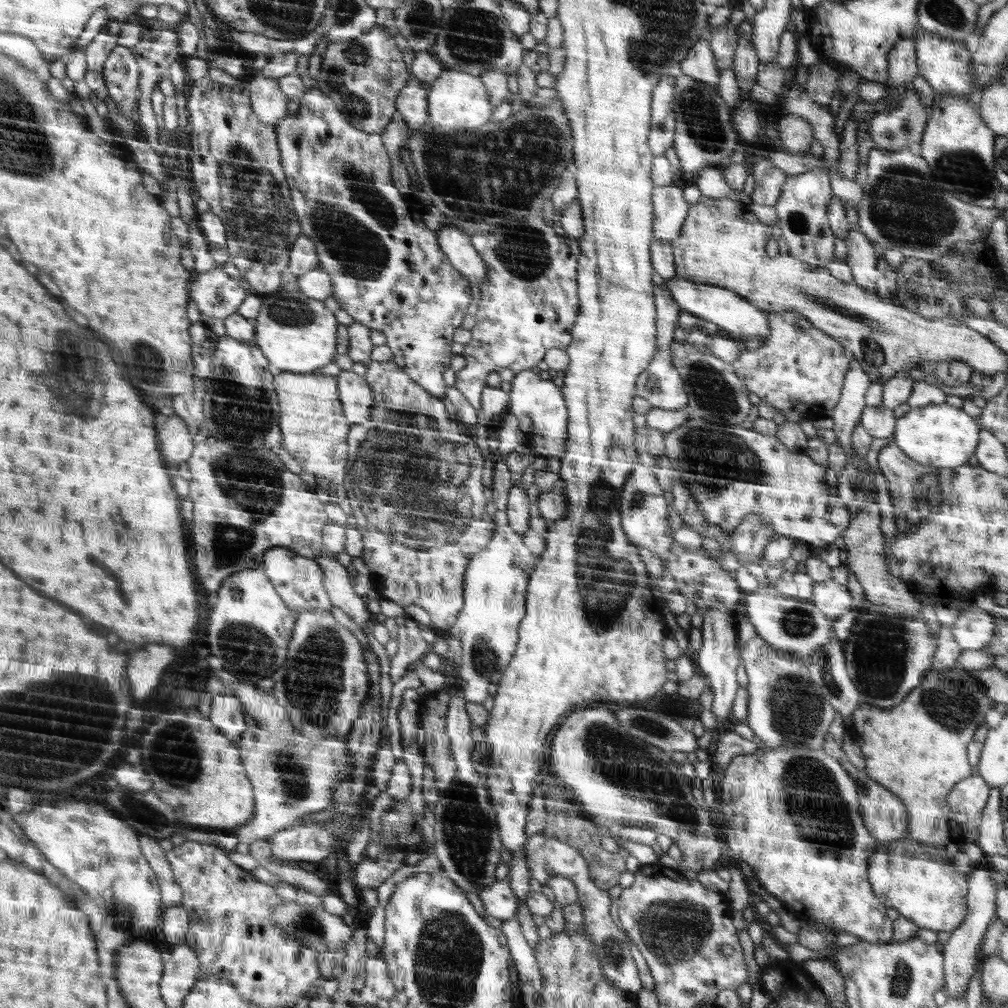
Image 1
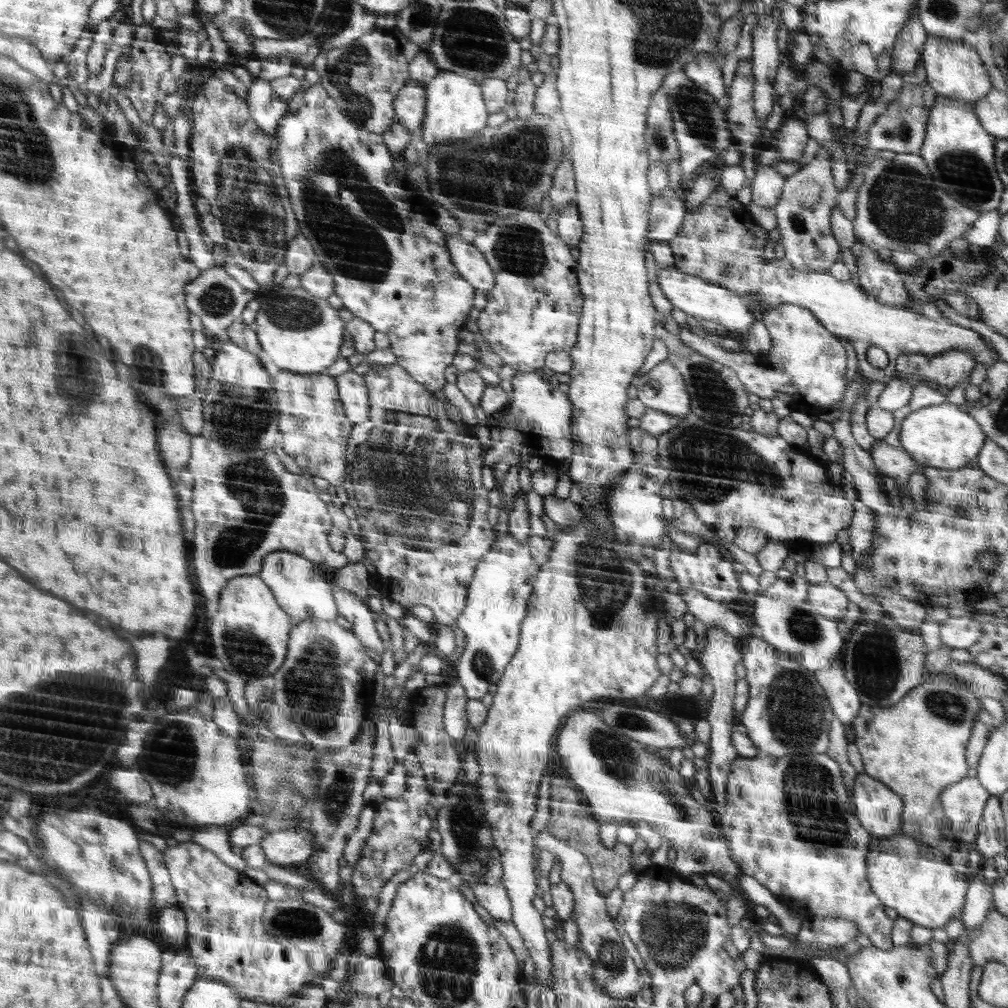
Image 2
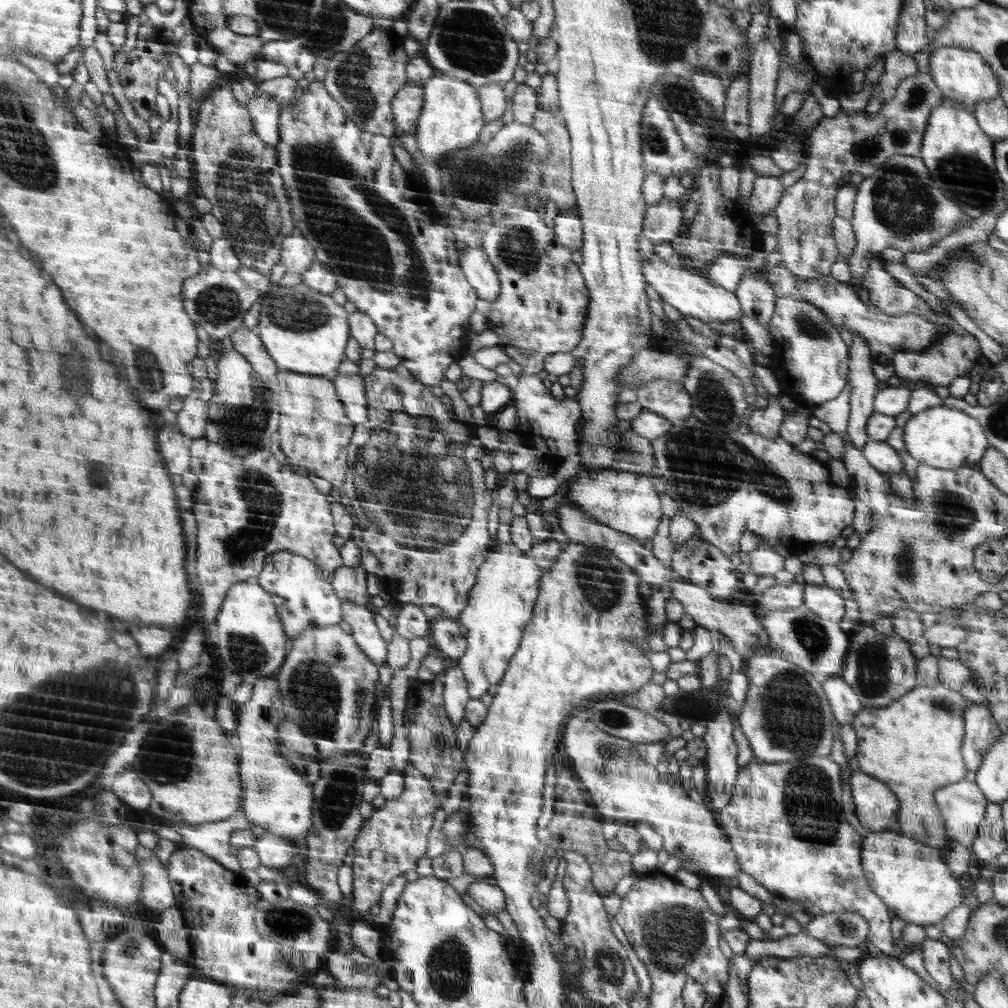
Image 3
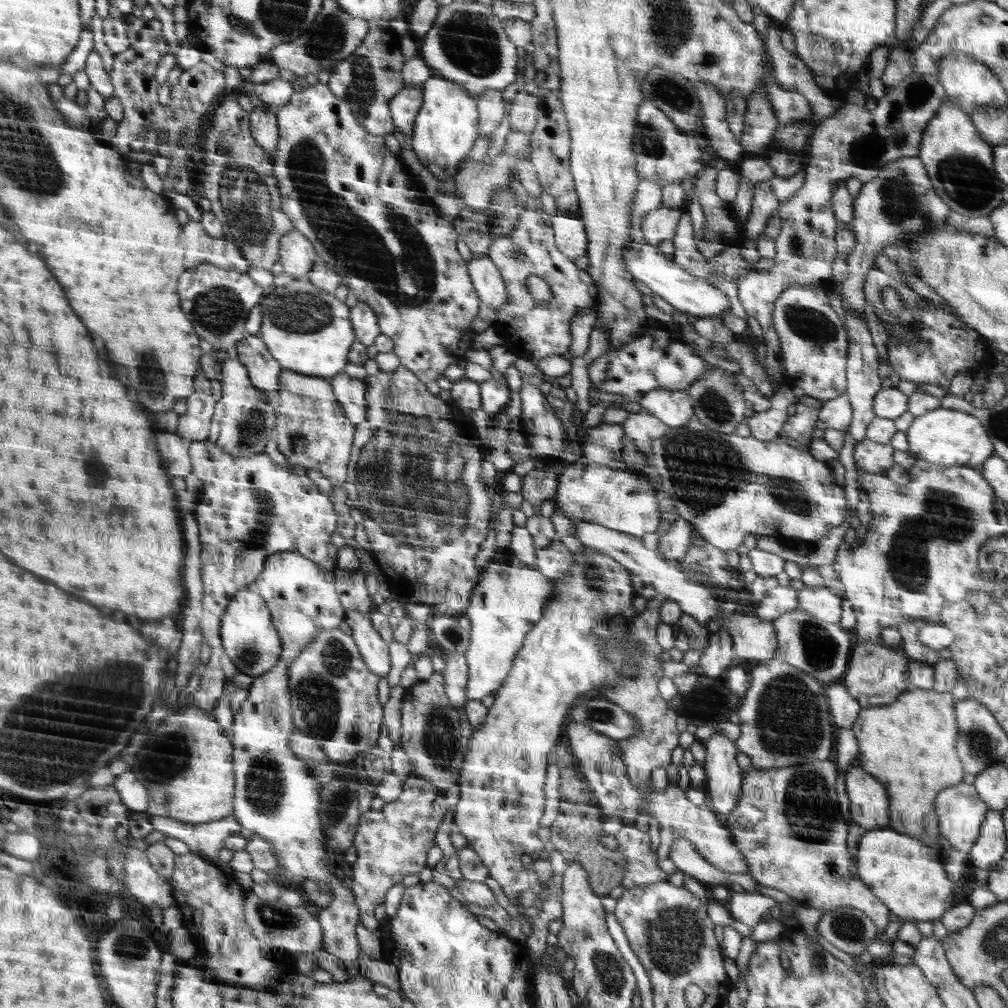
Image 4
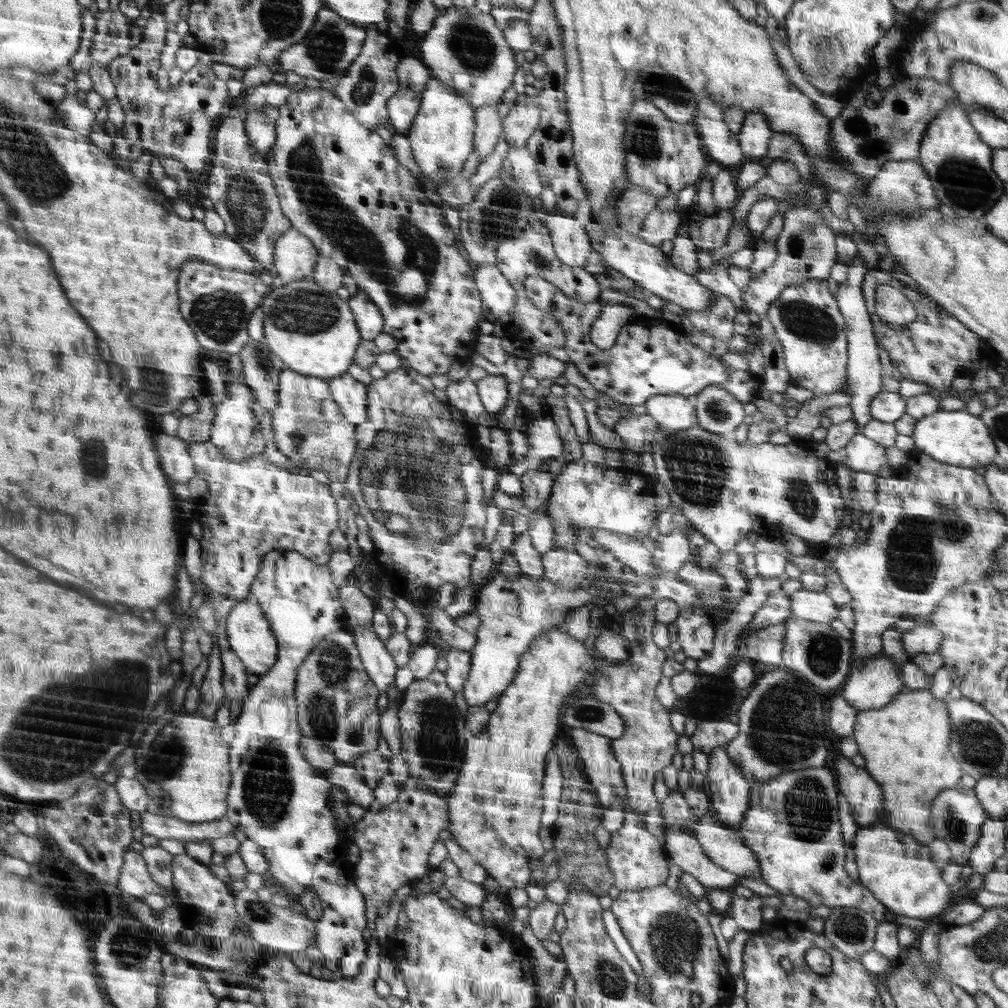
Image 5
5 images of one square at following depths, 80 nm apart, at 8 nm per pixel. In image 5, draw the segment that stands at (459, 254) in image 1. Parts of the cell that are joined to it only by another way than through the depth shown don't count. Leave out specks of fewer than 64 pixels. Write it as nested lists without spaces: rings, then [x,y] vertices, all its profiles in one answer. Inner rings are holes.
[[[488,263],[477,265],[477,286],[487,310],[499,321],[503,321],[514,308],[516,295],[508,278],[496,267],[495,264]]]

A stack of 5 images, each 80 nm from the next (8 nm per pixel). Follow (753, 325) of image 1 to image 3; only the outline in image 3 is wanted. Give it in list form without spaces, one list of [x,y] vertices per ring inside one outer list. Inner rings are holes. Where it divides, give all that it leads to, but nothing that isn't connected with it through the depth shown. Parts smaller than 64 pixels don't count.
[[[655,253],[643,259],[647,260],[643,262],[642,267],[642,276],[646,276],[646,282],[662,295],[665,302],[674,306],[683,317],[687,317],[691,322],[731,322],[731,320],[742,319],[744,312],[735,293],[721,288],[720,285],[712,284],[700,275],[682,269],[675,260],[662,259]]]

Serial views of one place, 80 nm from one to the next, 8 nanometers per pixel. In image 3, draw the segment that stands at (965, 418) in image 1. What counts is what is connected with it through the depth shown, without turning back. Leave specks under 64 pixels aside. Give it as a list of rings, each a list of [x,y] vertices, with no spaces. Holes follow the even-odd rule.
[[[943,404],[913,414],[903,429],[906,452],[919,463],[933,465],[934,468],[956,470],[971,467],[980,462],[990,448],[988,434],[977,418]]]

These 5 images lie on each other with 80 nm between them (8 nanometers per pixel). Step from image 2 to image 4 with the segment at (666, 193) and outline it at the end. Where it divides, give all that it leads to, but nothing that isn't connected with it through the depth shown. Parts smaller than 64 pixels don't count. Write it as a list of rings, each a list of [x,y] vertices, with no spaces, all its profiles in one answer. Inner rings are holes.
[[[663,205],[648,212],[641,220],[641,229],[645,242],[659,246],[662,241],[671,241],[682,216],[683,211],[666,208]]]

